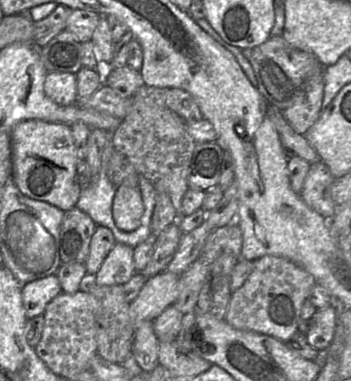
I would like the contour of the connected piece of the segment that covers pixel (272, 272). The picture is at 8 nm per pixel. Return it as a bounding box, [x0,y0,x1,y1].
[225,256,315,343]

